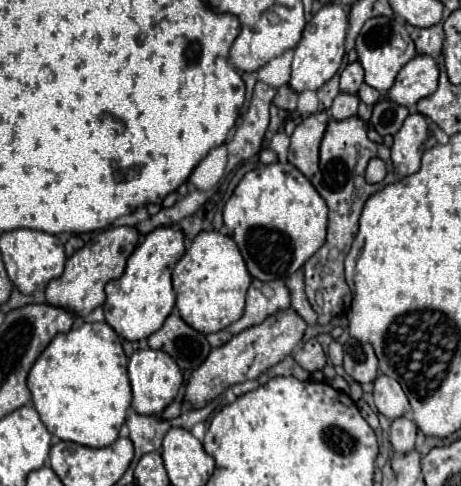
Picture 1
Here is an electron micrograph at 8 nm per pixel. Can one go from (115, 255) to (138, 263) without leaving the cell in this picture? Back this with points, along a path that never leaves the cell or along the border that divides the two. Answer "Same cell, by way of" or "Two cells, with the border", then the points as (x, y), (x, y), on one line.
Two cells, with the border (102, 306), (106, 300), (105, 286), (110, 281), (118, 280), (123, 275), (129, 256), (140, 244), (143, 236)

